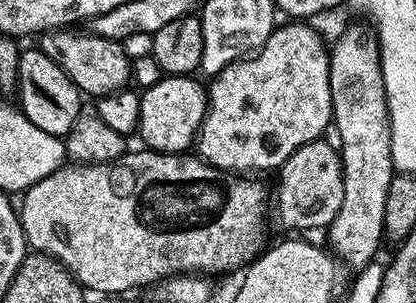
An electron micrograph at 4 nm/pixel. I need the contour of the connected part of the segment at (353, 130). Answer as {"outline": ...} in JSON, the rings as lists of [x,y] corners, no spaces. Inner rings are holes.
{"outline":[[[352,28],[340,36],[340,41],[330,48],[329,66],[330,90],[333,96],[334,132],[340,135],[339,151],[342,153],[342,175],[344,178],[344,199],[338,218],[334,218],[332,227],[326,236],[332,243],[331,251],[341,261],[348,260],[352,268],[364,268],[376,256],[380,248],[380,239],[385,239],[384,219],[386,218],[386,198],[394,169],[391,156],[391,118],[387,106],[387,94],[383,84],[383,70],[380,66],[380,45],[377,37],[364,28]]]}

